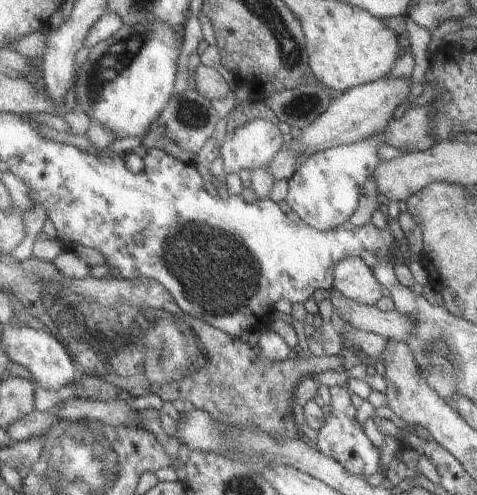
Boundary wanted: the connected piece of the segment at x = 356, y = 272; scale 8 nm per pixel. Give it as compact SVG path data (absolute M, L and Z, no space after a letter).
M361 258L339 260L331 275L331 289L359 305L372 306L381 297L381 286Z

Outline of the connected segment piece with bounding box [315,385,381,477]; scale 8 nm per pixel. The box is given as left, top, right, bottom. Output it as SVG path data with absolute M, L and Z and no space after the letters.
M334 385L328 388L328 392L331 395L329 398L329 414L325 416L323 425L318 429L317 436L315 436L315 450L324 456L327 456L331 461L334 461L337 465L343 468L343 471L353 477L362 477L372 475L378 471L380 449L375 448L371 442L367 439L367 436L361 429L361 423L355 419L356 409L352 406L349 399L349 391L345 386Z

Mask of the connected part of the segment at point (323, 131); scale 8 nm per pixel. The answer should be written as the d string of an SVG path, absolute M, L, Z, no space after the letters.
M383 76L381 79L355 86L339 94L337 98L331 100L327 109L311 122L310 126L301 129L301 134L296 139L293 139L289 145L283 144L279 153L273 156L267 167L263 168L272 175L274 181L287 180L308 155L378 133L392 119L394 108L405 100L408 93L408 80L409 77L387 79Z

